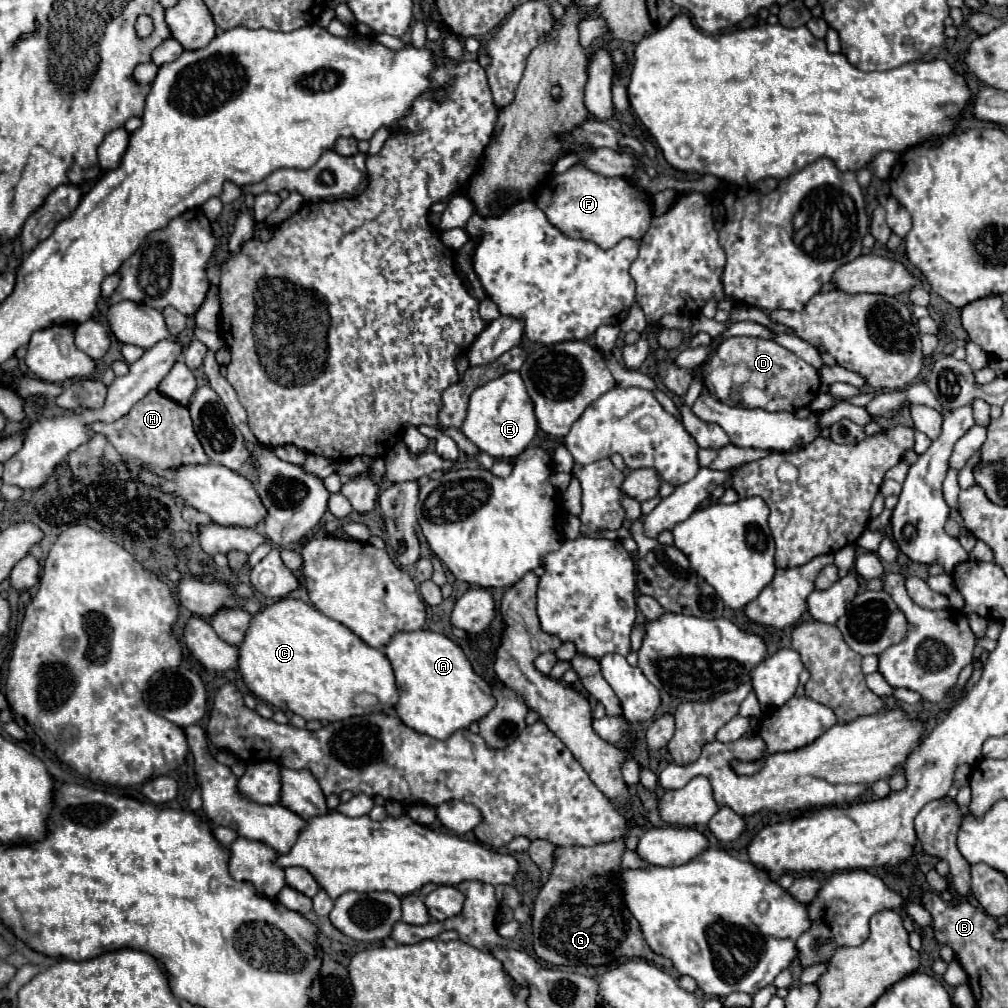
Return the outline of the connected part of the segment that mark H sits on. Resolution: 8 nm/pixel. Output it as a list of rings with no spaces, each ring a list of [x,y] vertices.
[[[155,389],[151,393],[147,393],[145,399],[137,401],[133,405],[133,409],[125,415],[125,421],[121,419],[121,421],[107,423],[107,425],[95,423],[91,429],[95,433],[105,435],[107,441],[113,443],[113,447],[121,455],[125,455],[127,459],[147,463],[155,469],[173,471],[181,465],[205,465],[205,463],[209,463],[209,457],[205,455],[199,439],[195,437],[187,407],[179,405],[177,401],[171,401],[165,395],[161,397],[161,393],[155,391]]]

